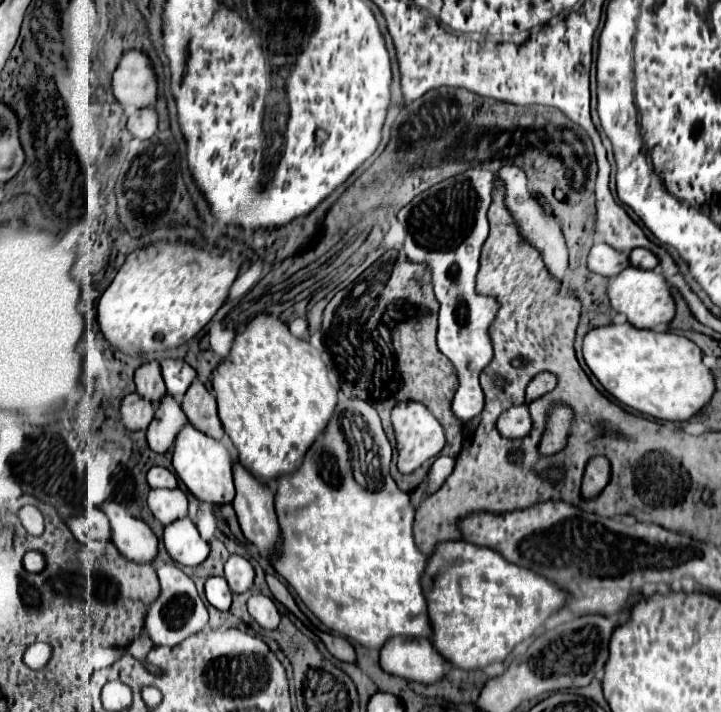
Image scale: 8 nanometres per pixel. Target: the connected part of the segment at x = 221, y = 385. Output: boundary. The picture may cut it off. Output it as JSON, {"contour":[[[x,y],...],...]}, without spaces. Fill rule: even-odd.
{"contour":[[[267,313],[255,315],[245,329],[235,335],[229,355],[215,369],[213,389],[219,407],[219,419],[225,427],[225,433],[239,451],[241,465],[269,485],[273,485],[279,475],[291,473],[301,465],[301,457],[305,457],[309,445],[313,445],[313,441],[321,435],[325,421],[329,421],[337,405],[337,389],[327,377],[327,367],[319,351],[307,341],[291,335],[285,321]]]}

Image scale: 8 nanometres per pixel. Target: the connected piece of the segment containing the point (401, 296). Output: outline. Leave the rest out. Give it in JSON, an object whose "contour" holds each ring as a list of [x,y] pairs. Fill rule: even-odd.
{"contour":[[[389,249],[327,303],[323,343],[339,373],[343,395],[369,401],[377,409],[389,439],[395,437],[389,409],[395,401],[417,399],[445,429],[447,445],[441,455],[457,457],[463,447],[463,421],[453,417],[451,401],[459,379],[453,363],[437,349],[437,313],[439,301],[433,293],[429,269],[409,261],[403,251]],[[381,277],[387,277],[383,291]]]}

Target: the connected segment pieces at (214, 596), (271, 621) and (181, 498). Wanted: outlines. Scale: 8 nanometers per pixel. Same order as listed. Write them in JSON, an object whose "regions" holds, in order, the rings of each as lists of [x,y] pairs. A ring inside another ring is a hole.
{"regions":[[[[211,577],[207,579],[205,583],[205,595],[207,595],[207,601],[221,609],[221,611],[227,611],[231,607],[231,589],[227,585],[227,581],[223,577]]],[[[253,595],[247,603],[249,607],[249,613],[251,617],[263,627],[263,629],[277,629],[279,621],[281,621],[281,615],[275,607],[275,603],[265,597],[265,595]]],[[[151,489],[147,503],[151,513],[163,525],[187,517],[187,497],[181,489]]]]}

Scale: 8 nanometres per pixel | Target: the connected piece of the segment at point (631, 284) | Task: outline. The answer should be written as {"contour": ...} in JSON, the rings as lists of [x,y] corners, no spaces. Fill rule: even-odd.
{"contour":[[[629,267],[617,277],[611,277],[607,295],[611,299],[611,307],[623,313],[627,321],[639,329],[653,329],[655,325],[669,323],[675,317],[675,299],[661,271],[645,271],[645,269]]]}

